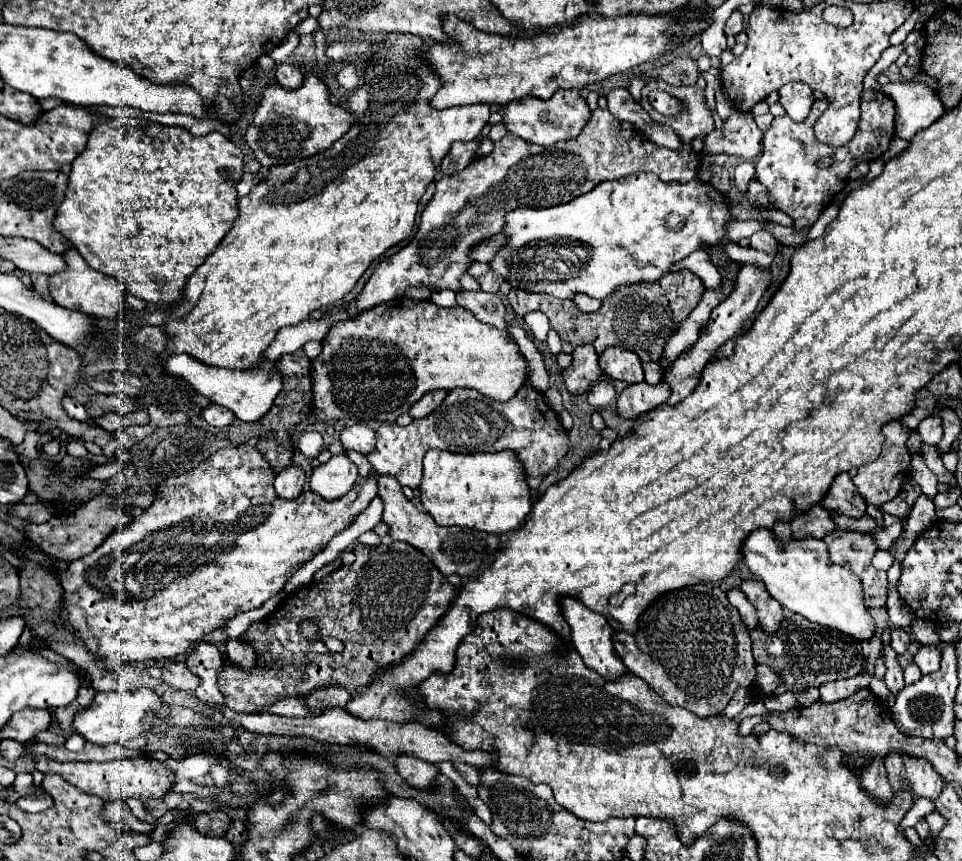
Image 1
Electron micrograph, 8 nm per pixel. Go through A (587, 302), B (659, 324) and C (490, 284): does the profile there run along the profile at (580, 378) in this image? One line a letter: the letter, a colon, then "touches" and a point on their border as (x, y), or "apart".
A: apart
B: touches (589, 344)
C: apart

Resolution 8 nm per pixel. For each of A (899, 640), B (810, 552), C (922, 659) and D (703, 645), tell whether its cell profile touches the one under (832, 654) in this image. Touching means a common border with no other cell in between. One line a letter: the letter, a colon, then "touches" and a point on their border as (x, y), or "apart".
A: apart
B: touches (827, 627)
C: apart
D: touches (751, 648)

